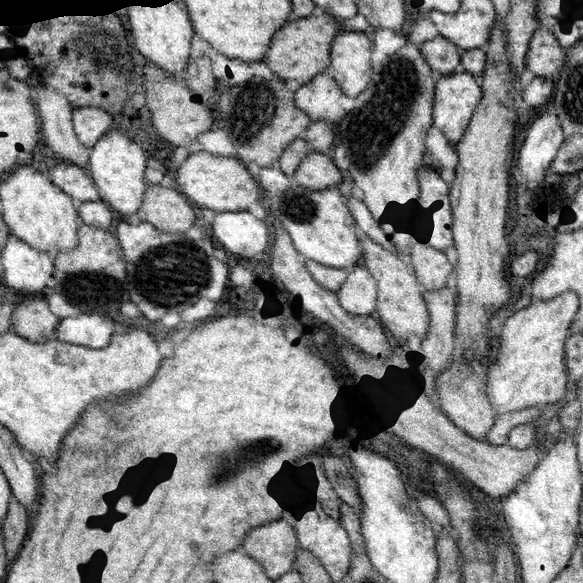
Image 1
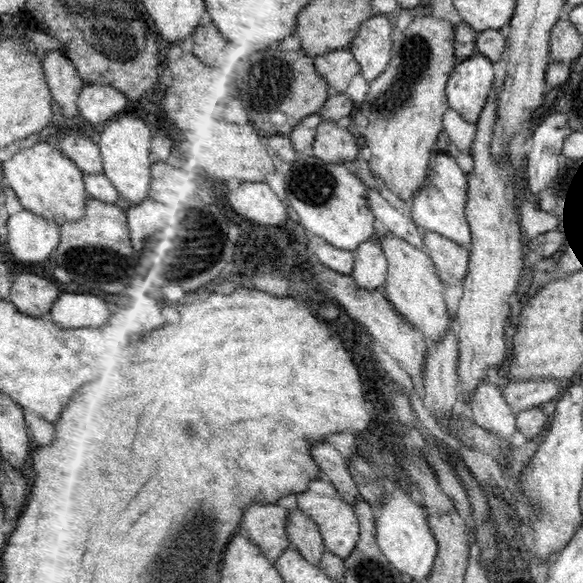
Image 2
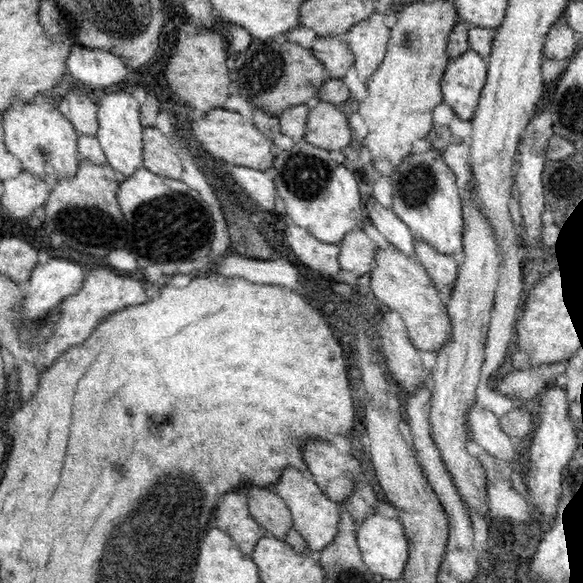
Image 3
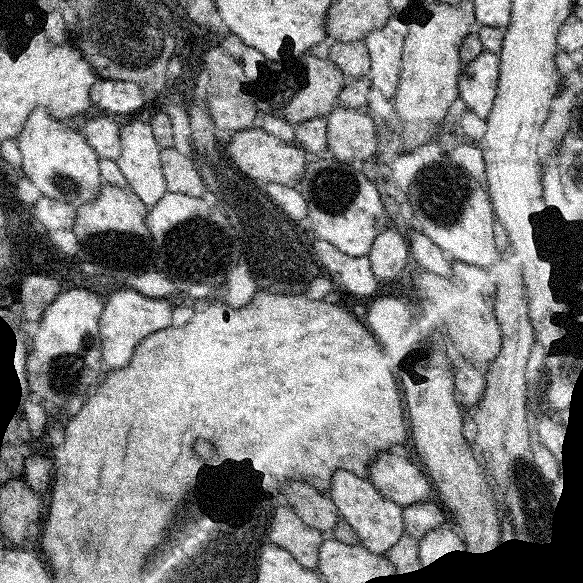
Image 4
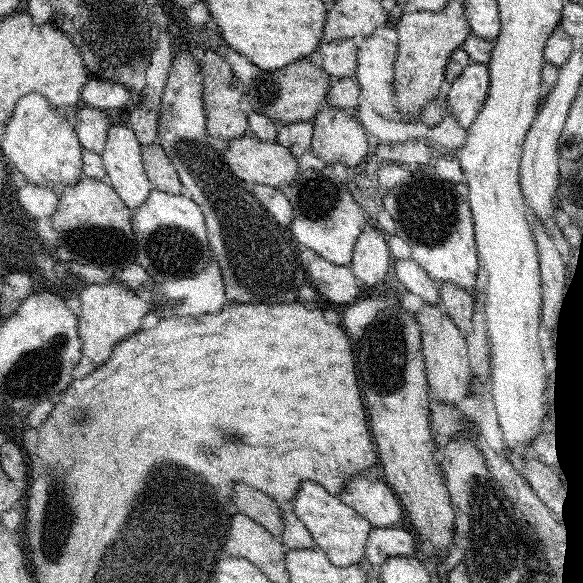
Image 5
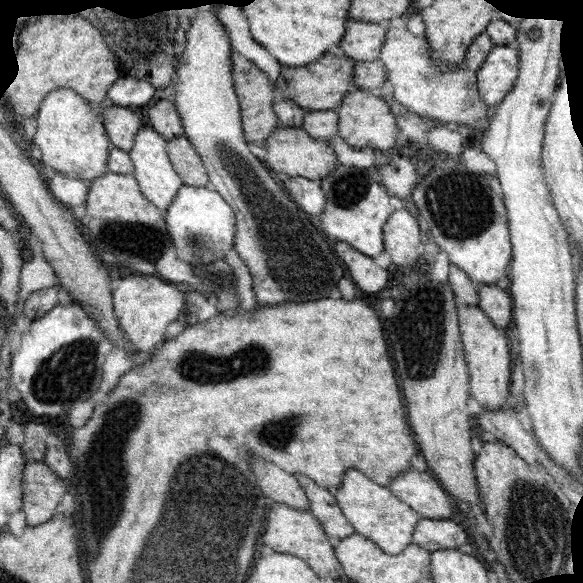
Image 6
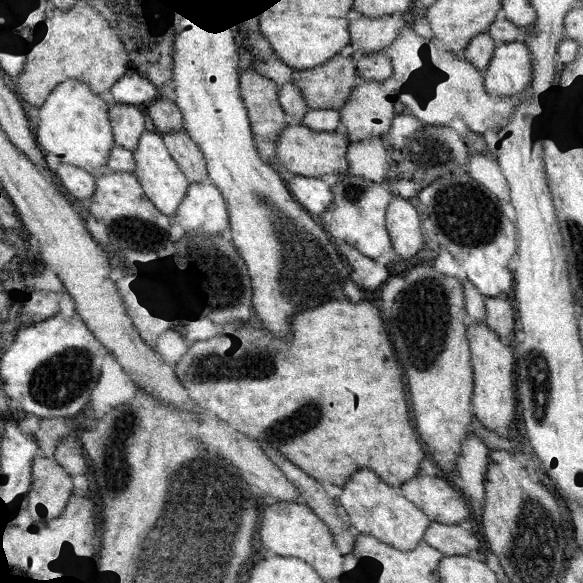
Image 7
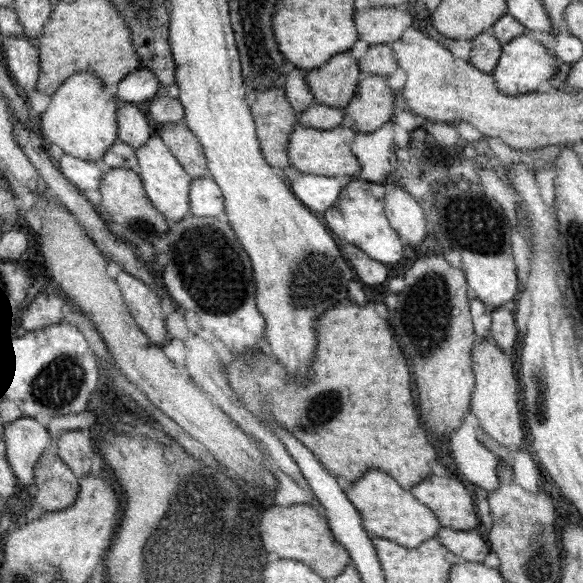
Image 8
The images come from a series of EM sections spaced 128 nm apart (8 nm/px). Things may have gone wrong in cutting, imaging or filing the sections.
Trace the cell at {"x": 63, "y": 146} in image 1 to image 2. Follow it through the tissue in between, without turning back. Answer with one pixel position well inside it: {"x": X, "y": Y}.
{"x": 65, "y": 82}

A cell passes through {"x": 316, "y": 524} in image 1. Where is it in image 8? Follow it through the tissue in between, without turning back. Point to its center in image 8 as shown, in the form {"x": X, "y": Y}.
{"x": 392, "y": 512}

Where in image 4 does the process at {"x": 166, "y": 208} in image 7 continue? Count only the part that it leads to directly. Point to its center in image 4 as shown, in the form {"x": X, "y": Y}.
{"x": 140, "y": 163}

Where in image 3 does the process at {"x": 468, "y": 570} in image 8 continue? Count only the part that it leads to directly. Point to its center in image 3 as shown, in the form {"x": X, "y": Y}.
{"x": 382, "y": 542}

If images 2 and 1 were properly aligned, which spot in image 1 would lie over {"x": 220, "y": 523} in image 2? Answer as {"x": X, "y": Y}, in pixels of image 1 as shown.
{"x": 223, "y": 550}

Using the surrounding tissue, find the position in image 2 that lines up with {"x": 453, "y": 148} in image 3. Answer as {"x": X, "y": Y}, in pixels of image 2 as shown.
{"x": 467, "y": 152}

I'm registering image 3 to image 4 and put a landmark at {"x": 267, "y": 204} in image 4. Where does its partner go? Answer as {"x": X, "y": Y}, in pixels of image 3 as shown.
{"x": 246, "y": 186}

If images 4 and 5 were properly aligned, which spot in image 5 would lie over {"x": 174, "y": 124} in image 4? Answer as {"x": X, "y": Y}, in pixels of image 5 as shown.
{"x": 156, "y": 123}

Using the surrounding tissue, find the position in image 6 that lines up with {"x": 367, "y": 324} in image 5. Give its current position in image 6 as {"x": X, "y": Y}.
{"x": 397, "y": 312}

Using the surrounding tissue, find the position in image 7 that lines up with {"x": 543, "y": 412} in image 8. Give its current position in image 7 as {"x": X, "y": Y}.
{"x": 543, "y": 412}

